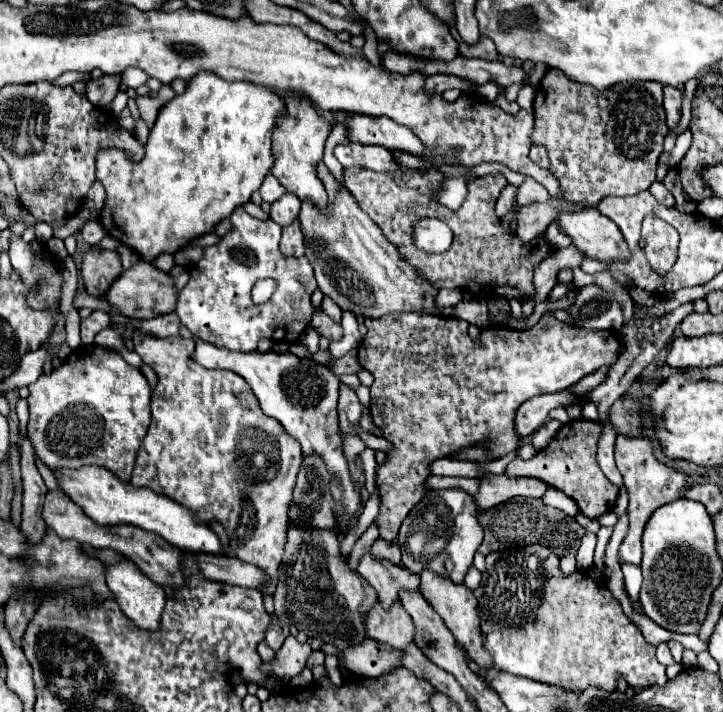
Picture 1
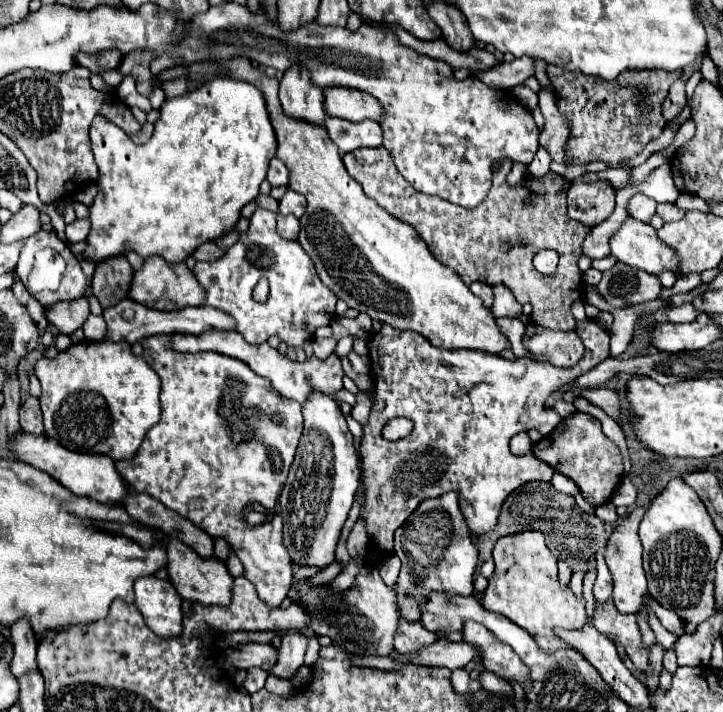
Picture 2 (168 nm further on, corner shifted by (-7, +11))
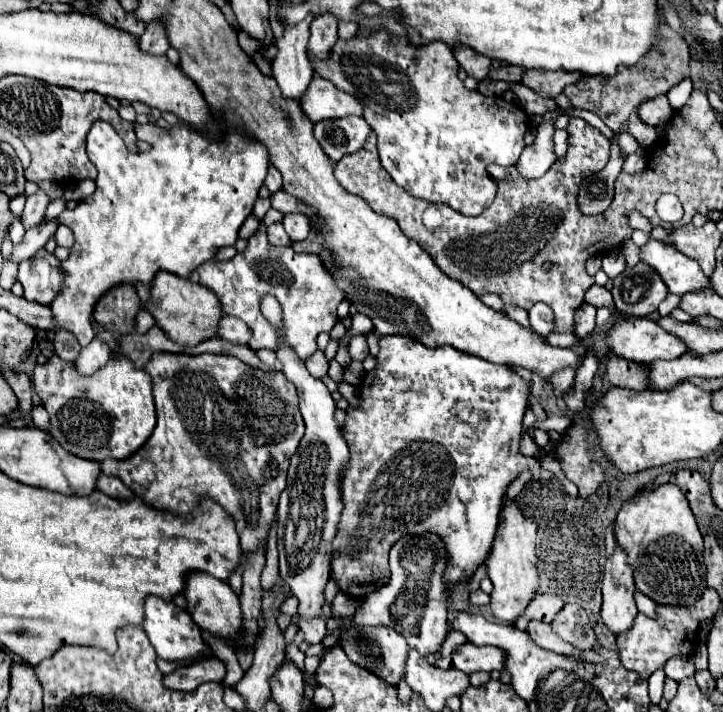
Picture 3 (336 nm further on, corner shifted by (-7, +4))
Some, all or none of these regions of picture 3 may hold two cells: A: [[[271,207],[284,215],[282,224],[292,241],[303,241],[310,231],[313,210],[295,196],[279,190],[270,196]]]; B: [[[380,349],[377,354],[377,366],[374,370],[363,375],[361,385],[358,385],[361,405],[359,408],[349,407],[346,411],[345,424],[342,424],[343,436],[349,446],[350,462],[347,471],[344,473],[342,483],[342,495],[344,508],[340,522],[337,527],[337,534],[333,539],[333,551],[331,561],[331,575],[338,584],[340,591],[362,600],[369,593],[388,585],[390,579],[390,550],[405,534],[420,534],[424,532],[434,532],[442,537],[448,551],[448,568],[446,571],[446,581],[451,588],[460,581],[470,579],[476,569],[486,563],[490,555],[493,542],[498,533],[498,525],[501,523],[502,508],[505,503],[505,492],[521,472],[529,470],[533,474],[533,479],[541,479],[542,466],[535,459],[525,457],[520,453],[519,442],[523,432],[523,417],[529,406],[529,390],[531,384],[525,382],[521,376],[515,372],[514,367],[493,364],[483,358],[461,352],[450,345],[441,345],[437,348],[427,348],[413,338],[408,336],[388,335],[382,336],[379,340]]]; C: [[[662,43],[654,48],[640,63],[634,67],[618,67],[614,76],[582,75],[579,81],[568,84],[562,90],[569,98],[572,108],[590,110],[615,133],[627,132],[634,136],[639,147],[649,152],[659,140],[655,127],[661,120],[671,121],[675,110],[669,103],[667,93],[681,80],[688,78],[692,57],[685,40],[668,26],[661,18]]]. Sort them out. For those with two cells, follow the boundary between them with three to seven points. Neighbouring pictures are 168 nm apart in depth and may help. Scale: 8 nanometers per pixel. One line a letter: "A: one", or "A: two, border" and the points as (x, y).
A: two, border (283, 214), (290, 211), (300, 211), (310, 218)
B: one
C: two, border (666, 95), (646, 99), (638, 107), (638, 115), (654, 127)

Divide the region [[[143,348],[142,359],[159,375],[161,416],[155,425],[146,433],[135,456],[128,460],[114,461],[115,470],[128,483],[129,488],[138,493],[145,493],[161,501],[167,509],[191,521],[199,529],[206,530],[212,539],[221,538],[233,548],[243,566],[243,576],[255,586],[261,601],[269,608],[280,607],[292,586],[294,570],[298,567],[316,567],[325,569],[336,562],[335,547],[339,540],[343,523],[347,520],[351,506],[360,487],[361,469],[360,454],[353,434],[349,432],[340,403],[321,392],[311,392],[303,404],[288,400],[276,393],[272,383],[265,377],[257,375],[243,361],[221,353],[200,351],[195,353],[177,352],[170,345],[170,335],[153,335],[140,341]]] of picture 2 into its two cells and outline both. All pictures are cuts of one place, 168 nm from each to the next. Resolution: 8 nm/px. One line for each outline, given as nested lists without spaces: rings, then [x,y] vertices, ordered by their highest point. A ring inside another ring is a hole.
[[[153,335],[140,341],[143,348],[142,359],[159,375],[160,407],[161,416],[155,425],[146,433],[141,446],[137,449],[135,456],[128,460],[114,461],[115,470],[128,483],[129,488],[136,489],[138,493],[145,493],[161,501],[167,509],[175,510],[175,513],[191,521],[199,529],[206,530],[212,539],[221,538],[233,548],[235,555],[239,557],[243,566],[243,576],[255,586],[261,601],[269,608],[280,607],[282,601],[287,597],[289,588],[292,586],[294,566],[287,553],[286,545],[283,543],[283,518],[281,508],[278,505],[279,495],[287,480],[288,471],[293,462],[300,437],[304,429],[304,419],[301,404],[295,400],[288,400],[276,393],[272,383],[265,377],[257,375],[248,368],[243,361],[235,360],[233,357],[224,356],[221,353],[200,351],[195,353],[177,352],[170,345],[170,335]]]
[[[311,392],[307,400],[301,404],[301,409],[304,429],[278,500],[283,518],[283,543],[295,569],[316,567],[323,570],[336,562],[335,547],[341,528],[347,520],[360,487],[360,454],[356,439],[349,432],[344,414],[341,413],[338,400],[324,396],[321,392]]]

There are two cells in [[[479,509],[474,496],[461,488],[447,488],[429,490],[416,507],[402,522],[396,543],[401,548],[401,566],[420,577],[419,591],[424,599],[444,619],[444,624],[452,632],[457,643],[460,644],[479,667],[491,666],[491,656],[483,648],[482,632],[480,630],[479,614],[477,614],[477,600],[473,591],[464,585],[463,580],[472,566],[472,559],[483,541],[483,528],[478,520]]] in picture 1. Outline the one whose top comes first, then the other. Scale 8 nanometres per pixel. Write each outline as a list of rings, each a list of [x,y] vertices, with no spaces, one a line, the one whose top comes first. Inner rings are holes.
[[[447,488],[429,490],[416,507],[410,509],[410,513],[402,522],[396,543],[401,548],[401,566],[419,575],[425,568],[429,568],[437,575],[445,576],[453,583],[463,583],[468,569],[472,566],[472,559],[483,541],[483,528],[478,520],[479,509],[474,496],[461,488]]]
[[[429,568],[419,572],[419,577],[419,591],[421,591],[422,596],[444,619],[444,624],[452,632],[457,643],[466,650],[469,658],[479,667],[491,666],[491,656],[483,648],[479,614],[477,614],[477,600],[473,591],[470,591],[470,588],[465,586],[464,583],[453,583],[453,580],[437,575],[437,572],[433,572]]]

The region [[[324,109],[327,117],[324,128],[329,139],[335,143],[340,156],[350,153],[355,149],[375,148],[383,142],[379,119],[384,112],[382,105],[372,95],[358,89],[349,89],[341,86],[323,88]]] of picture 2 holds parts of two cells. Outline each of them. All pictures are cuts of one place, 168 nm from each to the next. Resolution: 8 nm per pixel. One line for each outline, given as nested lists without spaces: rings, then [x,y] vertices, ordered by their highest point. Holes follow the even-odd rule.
[[[341,86],[323,88],[323,100],[328,116],[355,123],[363,120],[379,121],[384,112],[375,97],[358,89]]]
[[[326,117],[324,128],[329,139],[335,143],[340,156],[355,149],[375,148],[383,142],[379,121],[363,120],[355,123],[339,119],[339,117]]]

